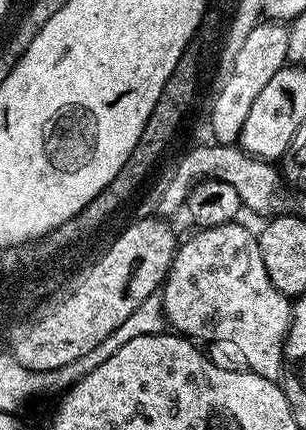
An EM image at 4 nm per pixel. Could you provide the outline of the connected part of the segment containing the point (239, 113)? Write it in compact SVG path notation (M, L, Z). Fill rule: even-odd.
M260 22L248 35L240 53L236 55L235 71L222 88L217 88L217 97L213 100L213 109L209 112L209 124L213 127L212 139L218 144L236 145L241 138L243 124L255 98L259 98L263 86L271 82L272 76L283 67L289 59L289 30L281 22Z

